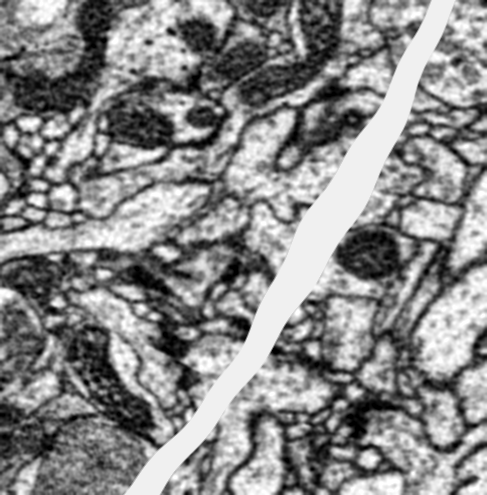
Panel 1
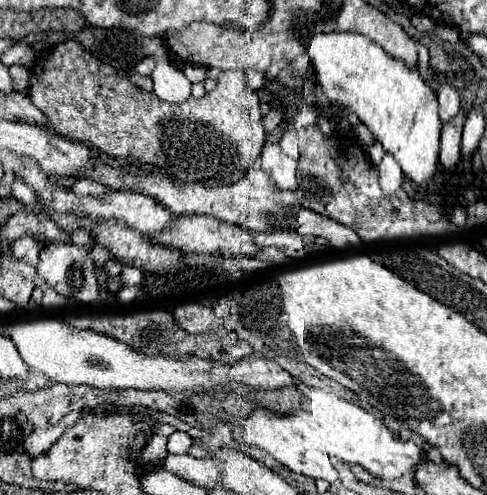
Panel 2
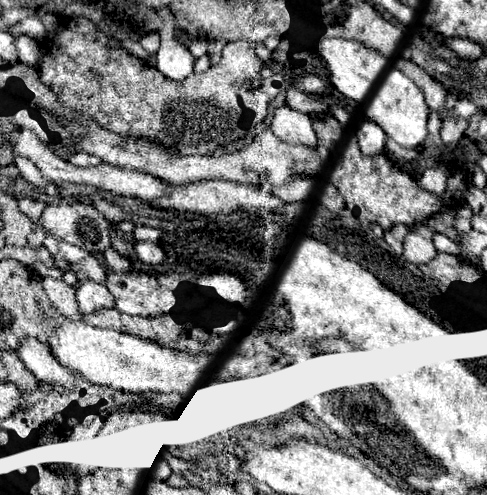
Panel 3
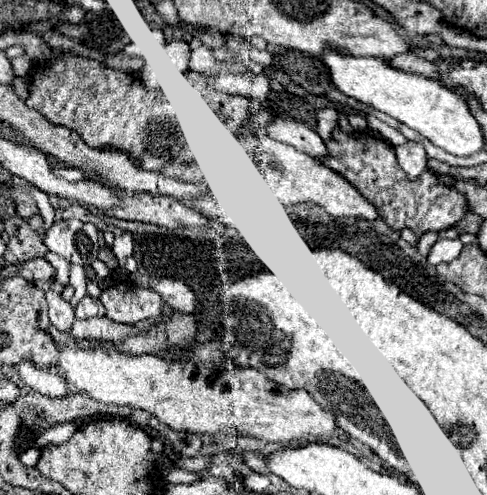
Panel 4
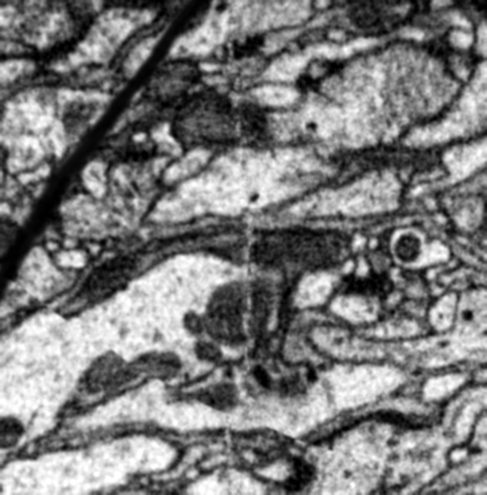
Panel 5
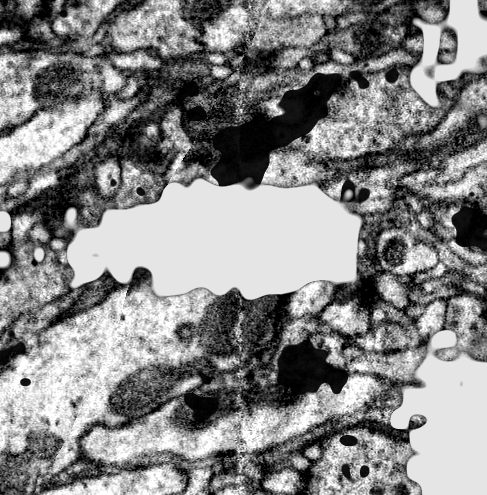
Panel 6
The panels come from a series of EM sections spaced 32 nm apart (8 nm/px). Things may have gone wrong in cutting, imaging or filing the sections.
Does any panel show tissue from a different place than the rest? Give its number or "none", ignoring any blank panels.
1

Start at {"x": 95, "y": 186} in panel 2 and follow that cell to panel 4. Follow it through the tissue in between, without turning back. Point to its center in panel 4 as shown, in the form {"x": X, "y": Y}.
{"x": 72, "y": 175}

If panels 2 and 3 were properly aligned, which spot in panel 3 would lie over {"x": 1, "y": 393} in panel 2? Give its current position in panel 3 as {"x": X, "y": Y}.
{"x": 38, "y": 395}

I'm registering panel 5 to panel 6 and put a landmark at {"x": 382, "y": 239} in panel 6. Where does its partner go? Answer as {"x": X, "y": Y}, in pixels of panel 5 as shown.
{"x": 395, "y": 237}

